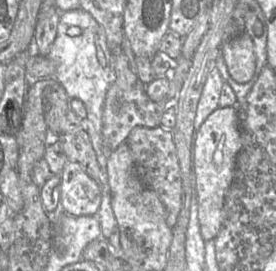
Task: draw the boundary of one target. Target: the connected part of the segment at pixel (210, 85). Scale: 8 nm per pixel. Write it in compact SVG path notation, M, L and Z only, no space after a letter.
M213 67L206 79L205 85L203 87L194 122L194 131L192 135L191 151L193 151L196 135L207 117L219 107L219 100L224 84L224 79L222 78L217 67Z

